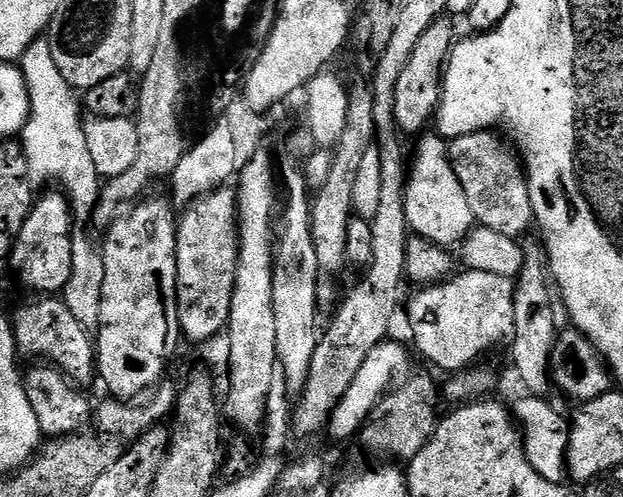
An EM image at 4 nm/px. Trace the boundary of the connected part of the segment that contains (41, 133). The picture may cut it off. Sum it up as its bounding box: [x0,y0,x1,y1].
[22,39,106,327]

